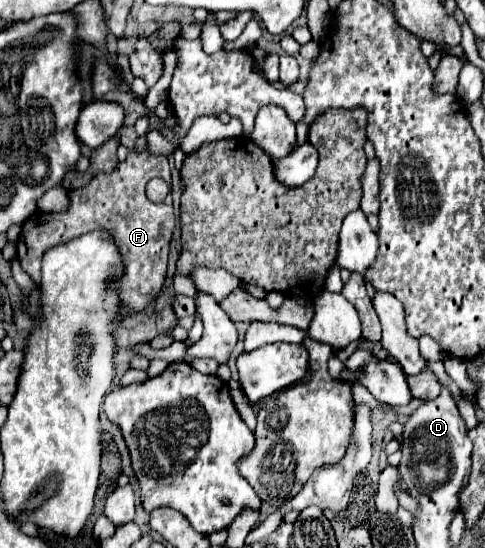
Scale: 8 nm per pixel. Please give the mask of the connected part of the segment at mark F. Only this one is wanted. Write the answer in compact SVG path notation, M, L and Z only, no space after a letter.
M130 150L128 158L120 162L110 174L96 174L92 182L82 188L70 190L68 200L70 206L66 212L34 212L26 224L22 224L22 232L16 240L16 250L24 272L34 280L40 288L40 262L46 250L52 246L70 242L84 232L104 230L118 244L118 252L122 256L124 272L116 278L116 294L120 298L120 316L132 316L142 312L152 300L158 298L164 280L166 280L166 264L168 264L168 248L174 230L174 212L172 212L172 194L166 200L154 204L146 198L146 182L152 178L162 178L171 187L171 170L168 158L162 154L152 154L148 150L136 152Z

